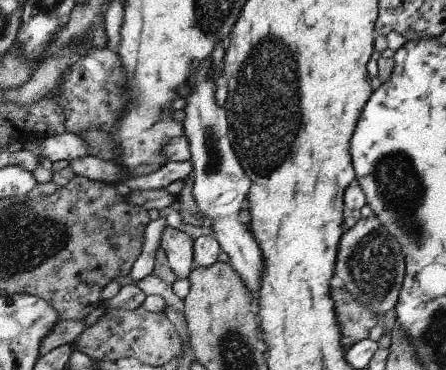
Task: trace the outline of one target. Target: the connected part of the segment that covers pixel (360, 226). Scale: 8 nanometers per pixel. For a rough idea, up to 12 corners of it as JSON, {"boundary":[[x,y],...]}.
{"boundary":[[374,213],[340,237],[334,275],[377,317],[405,263]]}

